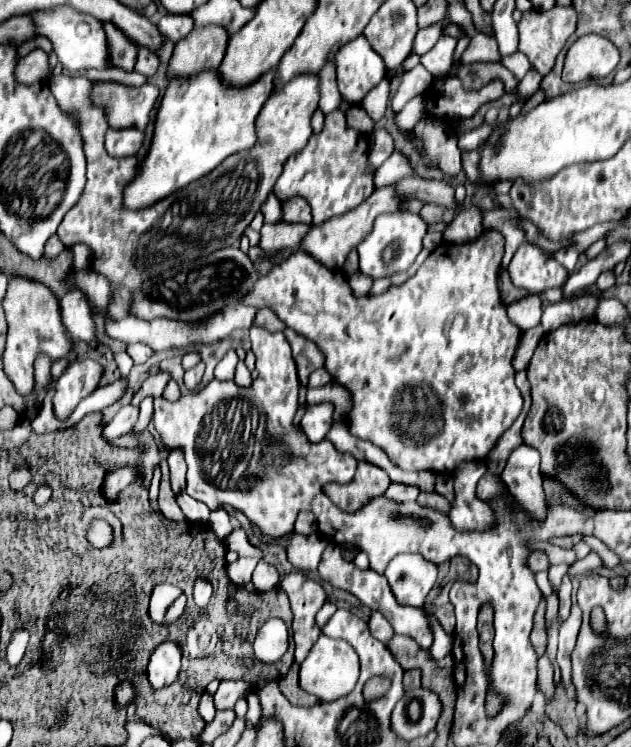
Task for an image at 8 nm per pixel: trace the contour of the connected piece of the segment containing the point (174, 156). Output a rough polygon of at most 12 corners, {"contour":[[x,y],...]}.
{"contour":[[275,70],[247,88],[173,80],[123,208],[143,210],[255,144]]}

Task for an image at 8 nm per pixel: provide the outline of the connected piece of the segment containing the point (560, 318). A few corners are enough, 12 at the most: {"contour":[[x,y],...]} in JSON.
{"contour":[[593,294],[547,304],[545,332],[563,324],[593,320],[599,298]]}

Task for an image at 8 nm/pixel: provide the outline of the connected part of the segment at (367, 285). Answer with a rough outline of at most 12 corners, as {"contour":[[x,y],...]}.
{"contour":[[361,272],[349,274],[353,292],[367,296],[373,278]]}

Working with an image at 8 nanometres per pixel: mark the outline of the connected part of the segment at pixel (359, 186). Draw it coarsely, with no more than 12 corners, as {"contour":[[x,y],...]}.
{"contour":[[341,110],[289,156],[275,194],[315,224],[375,190],[369,138]]}

